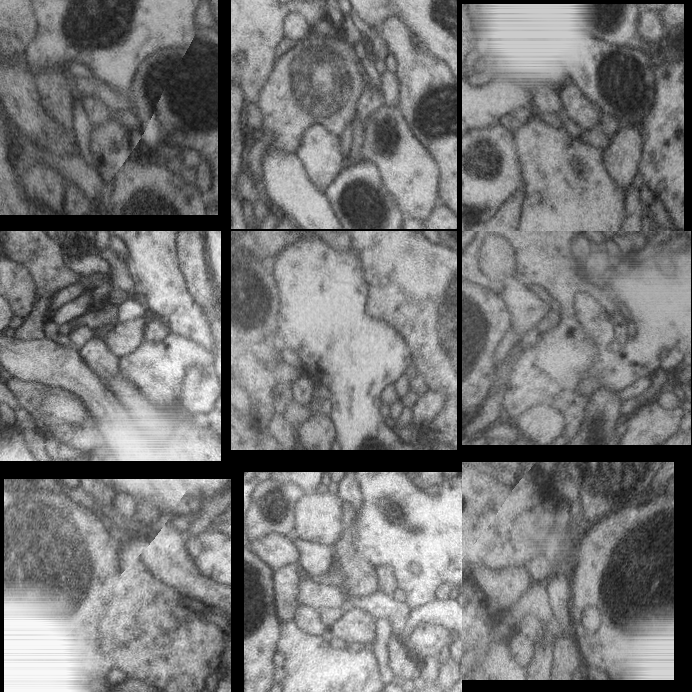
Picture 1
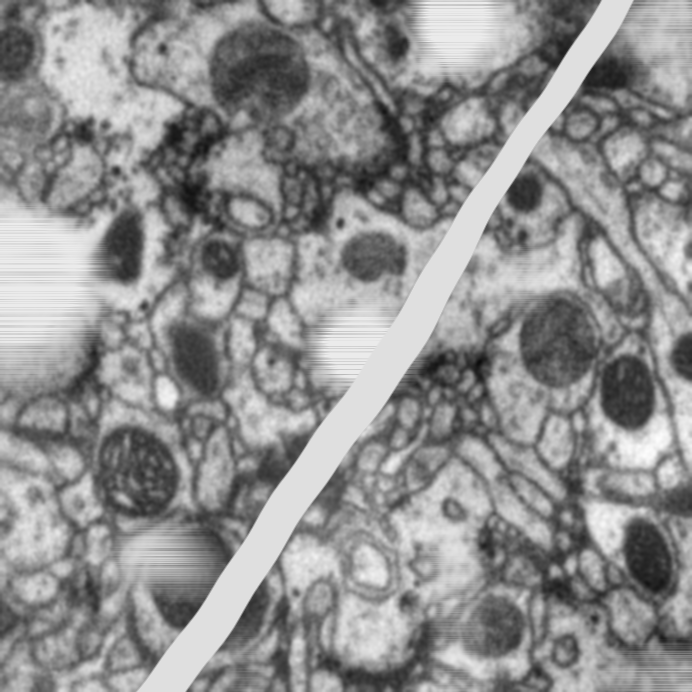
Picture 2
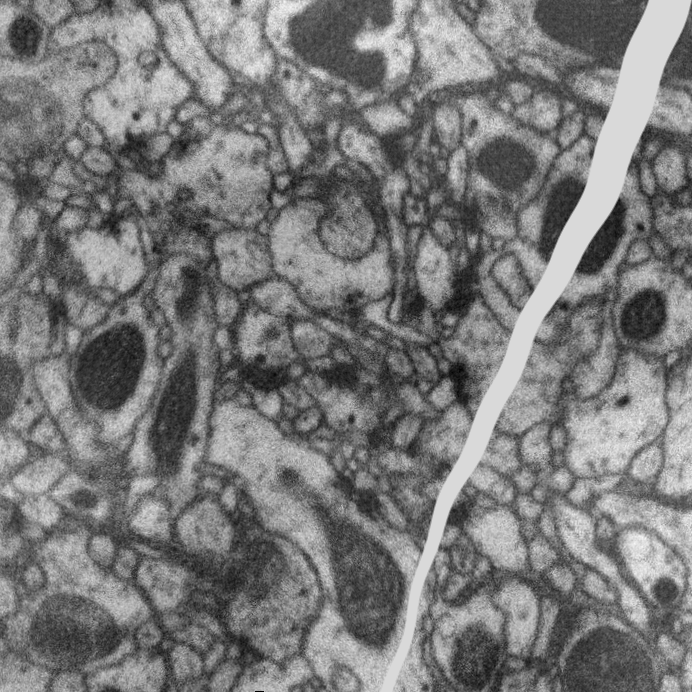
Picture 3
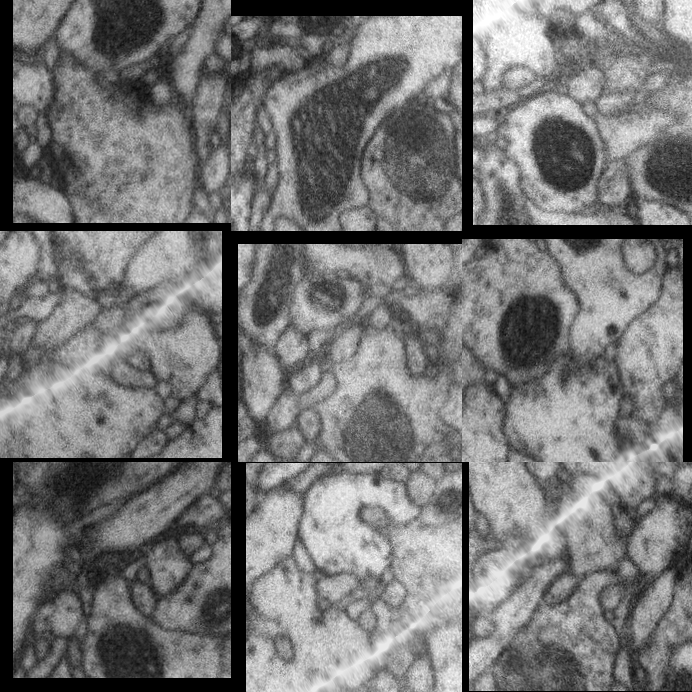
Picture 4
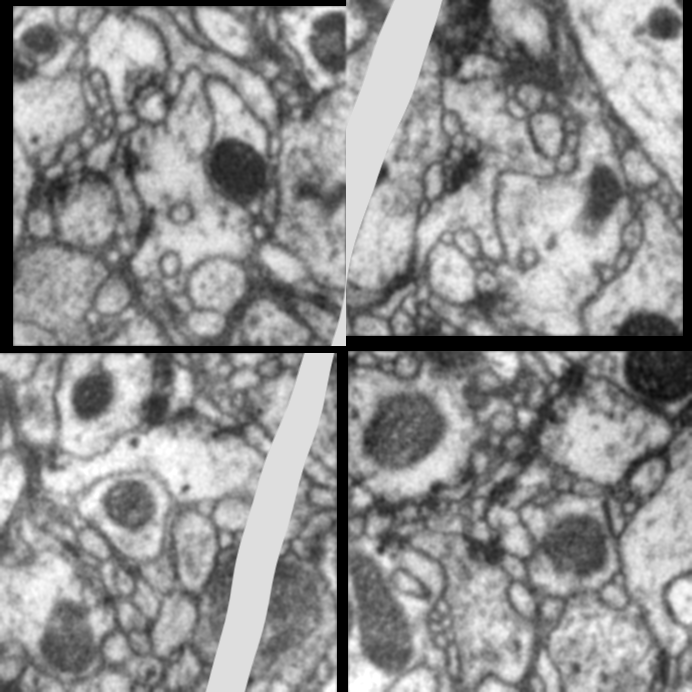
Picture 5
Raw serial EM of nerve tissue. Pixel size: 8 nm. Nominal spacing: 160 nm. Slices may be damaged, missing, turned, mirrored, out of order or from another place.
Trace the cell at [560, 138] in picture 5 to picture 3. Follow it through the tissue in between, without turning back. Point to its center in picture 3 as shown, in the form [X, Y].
[546, 111]

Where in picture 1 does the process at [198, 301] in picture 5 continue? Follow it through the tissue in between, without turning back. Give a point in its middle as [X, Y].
[320, 515]

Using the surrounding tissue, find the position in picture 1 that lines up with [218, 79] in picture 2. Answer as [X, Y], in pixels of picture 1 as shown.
[447, 329]

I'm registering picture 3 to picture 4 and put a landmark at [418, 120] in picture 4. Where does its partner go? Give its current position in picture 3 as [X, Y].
[257, 535]

